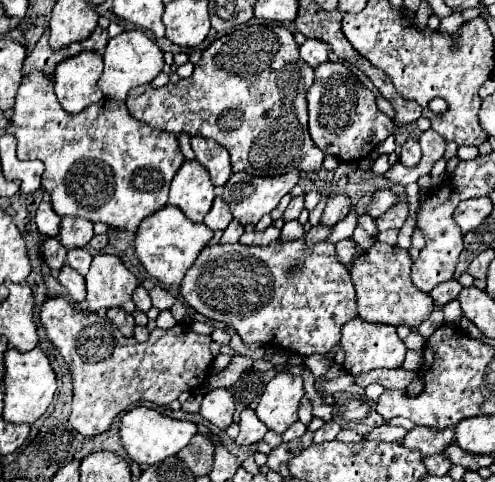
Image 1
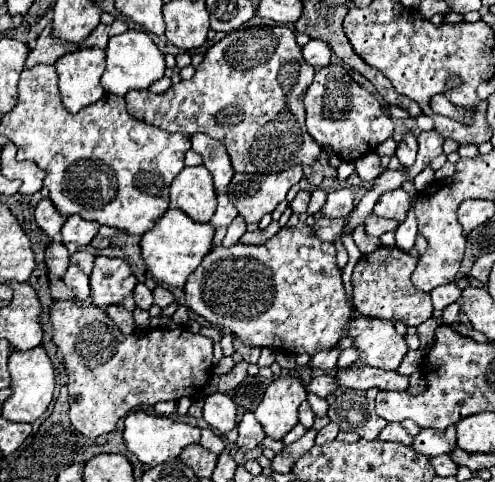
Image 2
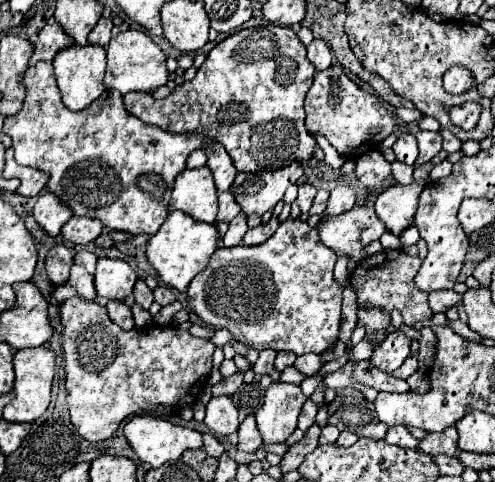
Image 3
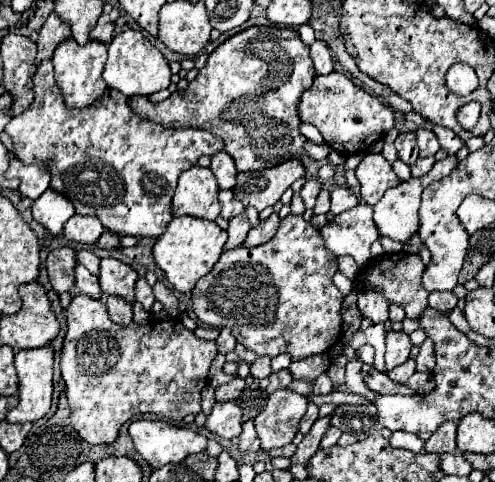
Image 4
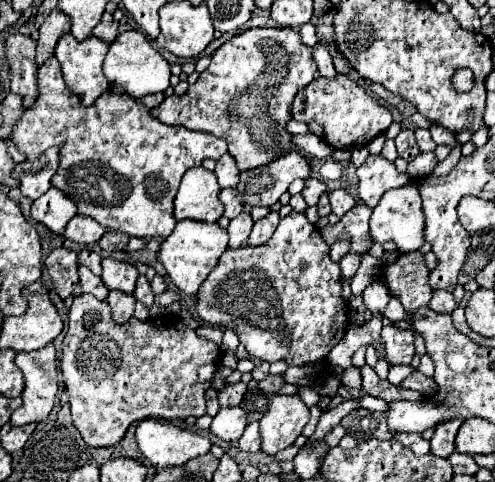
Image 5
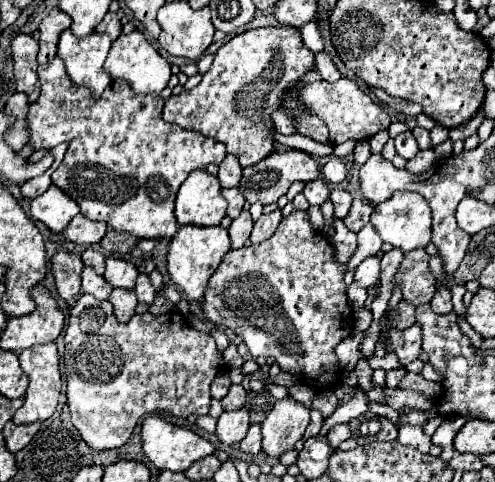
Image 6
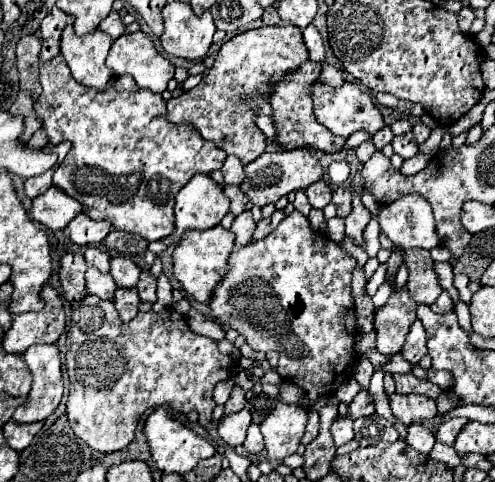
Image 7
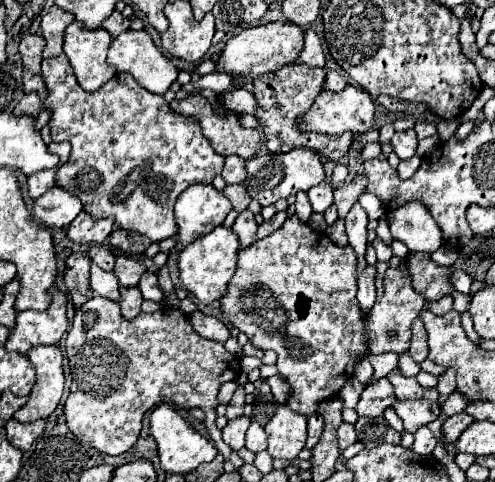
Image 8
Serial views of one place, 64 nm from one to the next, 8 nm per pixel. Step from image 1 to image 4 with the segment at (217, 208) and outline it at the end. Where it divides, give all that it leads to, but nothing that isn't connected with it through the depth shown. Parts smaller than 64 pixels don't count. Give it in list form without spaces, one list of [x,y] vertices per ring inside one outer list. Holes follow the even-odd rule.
[[[220,190],[220,204],[222,204],[220,216],[226,218],[226,220],[230,220],[230,218],[234,218],[234,216],[244,212],[244,206],[234,198],[232,190]]]

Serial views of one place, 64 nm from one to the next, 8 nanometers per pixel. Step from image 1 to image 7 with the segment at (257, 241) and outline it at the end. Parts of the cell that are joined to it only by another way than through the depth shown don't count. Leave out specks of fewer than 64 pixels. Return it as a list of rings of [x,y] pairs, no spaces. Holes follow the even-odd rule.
[[[276,210],[272,216],[262,218],[262,220],[256,224],[256,230],[254,230],[252,240],[262,240],[262,238],[266,238],[272,230],[276,230],[276,226],[282,222],[282,218],[284,218],[284,212],[282,212],[282,210]]]

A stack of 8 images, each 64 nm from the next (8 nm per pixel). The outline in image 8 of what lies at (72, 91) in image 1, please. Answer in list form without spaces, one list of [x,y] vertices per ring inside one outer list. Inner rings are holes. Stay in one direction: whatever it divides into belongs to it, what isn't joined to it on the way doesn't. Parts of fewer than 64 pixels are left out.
[[[72,22],[64,34],[64,54],[68,56],[78,84],[94,92],[104,86],[116,70],[106,64],[106,52],[112,36],[104,28],[82,30],[80,22]]]

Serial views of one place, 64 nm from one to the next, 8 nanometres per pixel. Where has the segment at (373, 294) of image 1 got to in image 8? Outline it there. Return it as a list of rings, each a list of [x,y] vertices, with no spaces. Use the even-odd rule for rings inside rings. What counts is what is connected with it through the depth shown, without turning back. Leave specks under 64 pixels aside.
[[[410,252],[408,254],[408,270],[412,278],[412,288],[426,298],[426,302],[440,300],[454,290],[450,284],[452,270],[446,266],[438,266],[430,254]]]

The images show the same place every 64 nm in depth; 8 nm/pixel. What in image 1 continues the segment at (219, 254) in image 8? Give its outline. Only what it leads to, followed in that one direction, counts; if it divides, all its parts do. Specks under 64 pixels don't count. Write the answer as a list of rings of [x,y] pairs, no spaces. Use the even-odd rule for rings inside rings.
[[[164,206],[142,220],[142,224],[136,230],[134,250],[146,272],[152,274],[152,278],[168,286],[170,284],[178,286],[180,280],[184,278],[184,272],[192,266],[192,260],[196,260],[196,256],[208,244],[210,238],[212,238],[210,228],[206,228],[204,224],[190,222],[176,206]]]

